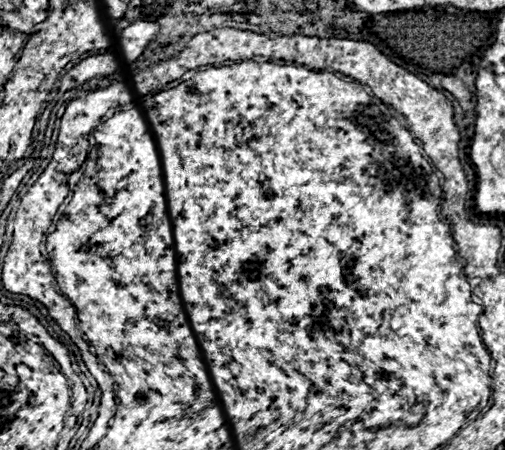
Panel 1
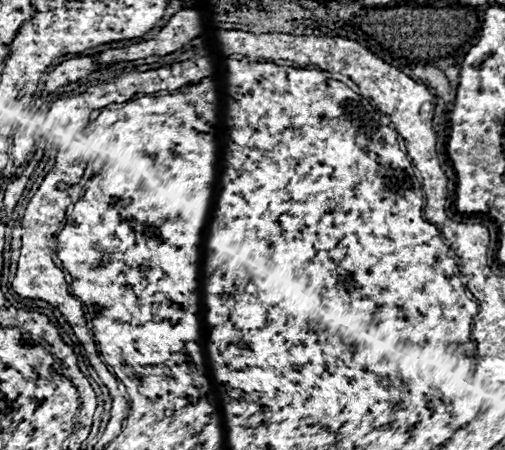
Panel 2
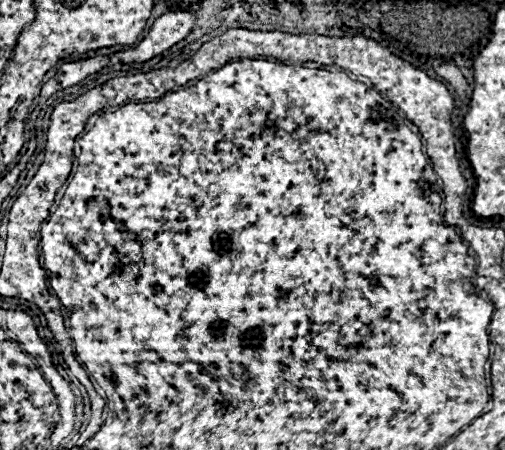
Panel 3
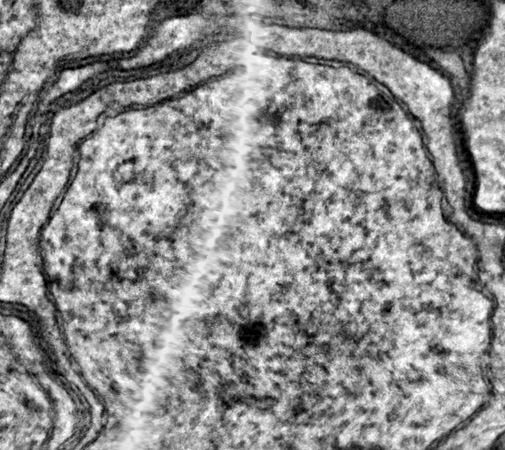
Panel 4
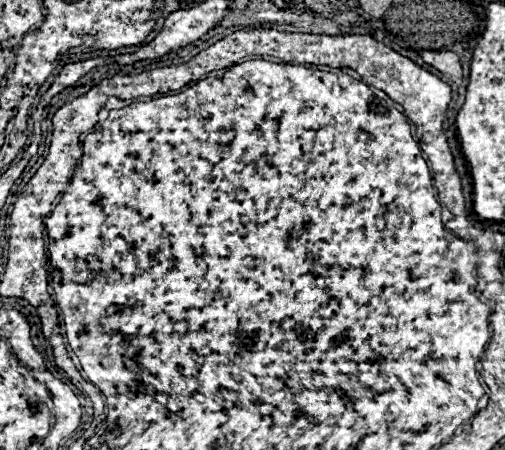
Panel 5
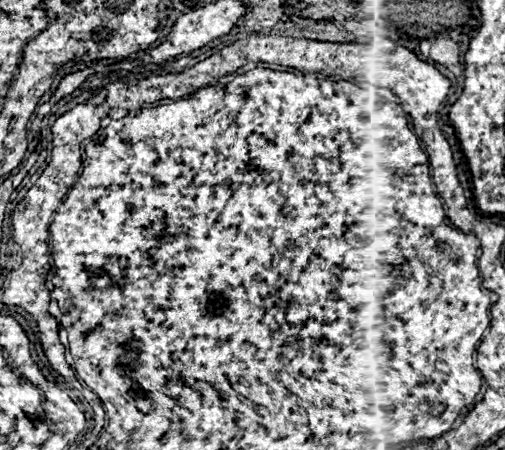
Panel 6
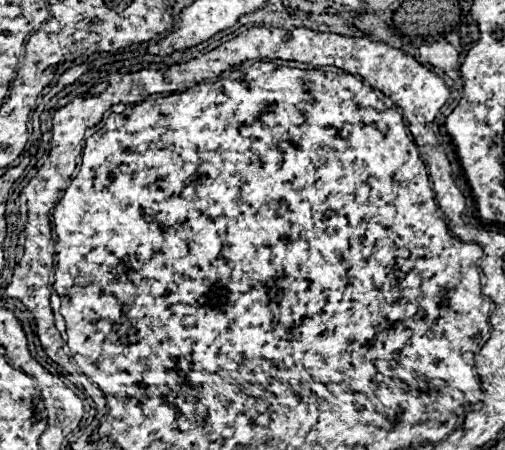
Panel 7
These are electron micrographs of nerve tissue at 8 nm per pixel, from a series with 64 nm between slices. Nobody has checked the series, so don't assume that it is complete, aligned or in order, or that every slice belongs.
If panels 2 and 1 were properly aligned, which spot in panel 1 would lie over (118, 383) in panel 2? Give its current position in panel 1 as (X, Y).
(104, 380)

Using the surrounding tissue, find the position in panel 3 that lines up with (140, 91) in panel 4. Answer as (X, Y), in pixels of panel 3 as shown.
(141, 85)

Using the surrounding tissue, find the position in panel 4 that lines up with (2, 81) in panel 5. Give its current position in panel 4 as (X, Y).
(1, 87)

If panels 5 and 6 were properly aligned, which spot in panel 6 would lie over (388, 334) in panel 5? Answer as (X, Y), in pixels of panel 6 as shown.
(386, 326)

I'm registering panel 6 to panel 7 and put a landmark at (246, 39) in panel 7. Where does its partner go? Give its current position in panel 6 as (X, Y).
(246, 47)

